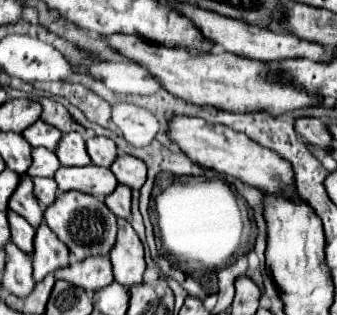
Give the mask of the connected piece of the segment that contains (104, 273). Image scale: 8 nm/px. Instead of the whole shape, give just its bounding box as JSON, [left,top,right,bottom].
[54,256,114,292]

